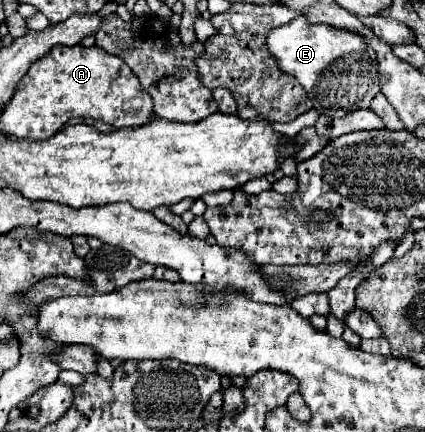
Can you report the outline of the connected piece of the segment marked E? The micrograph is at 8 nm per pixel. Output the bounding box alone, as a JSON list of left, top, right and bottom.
[266,17,380,117]

